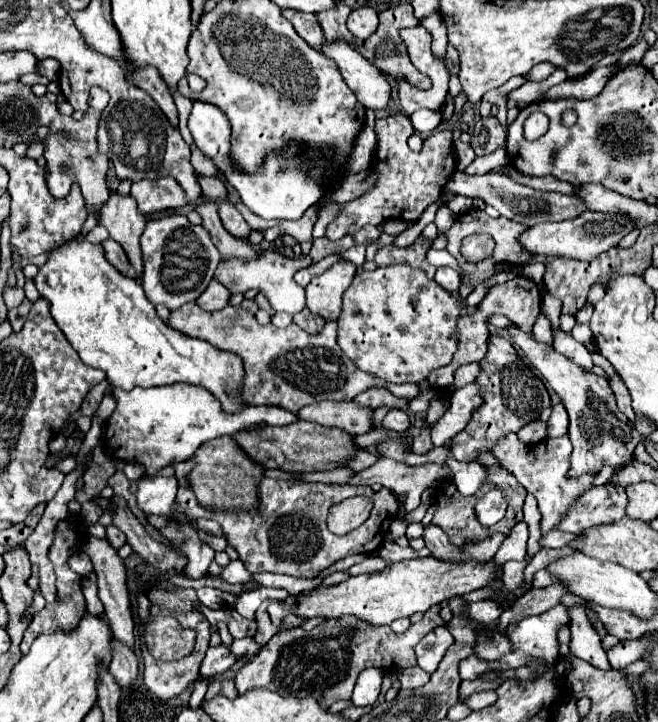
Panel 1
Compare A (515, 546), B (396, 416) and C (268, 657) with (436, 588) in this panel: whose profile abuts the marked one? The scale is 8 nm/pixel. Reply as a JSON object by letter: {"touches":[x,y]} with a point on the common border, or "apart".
{"A":{"touches":[493,570]},"B":"apart","C":{"touches":[359,619]}}

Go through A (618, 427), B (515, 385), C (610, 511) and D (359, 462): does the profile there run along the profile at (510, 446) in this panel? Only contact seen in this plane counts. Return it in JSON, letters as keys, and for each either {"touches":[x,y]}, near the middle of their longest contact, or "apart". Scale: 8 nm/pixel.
{"A":{"touches":[569,459]},"B":{"touches":[501,438]},"C":{"touches":[570,505]},"D":"apart"}

